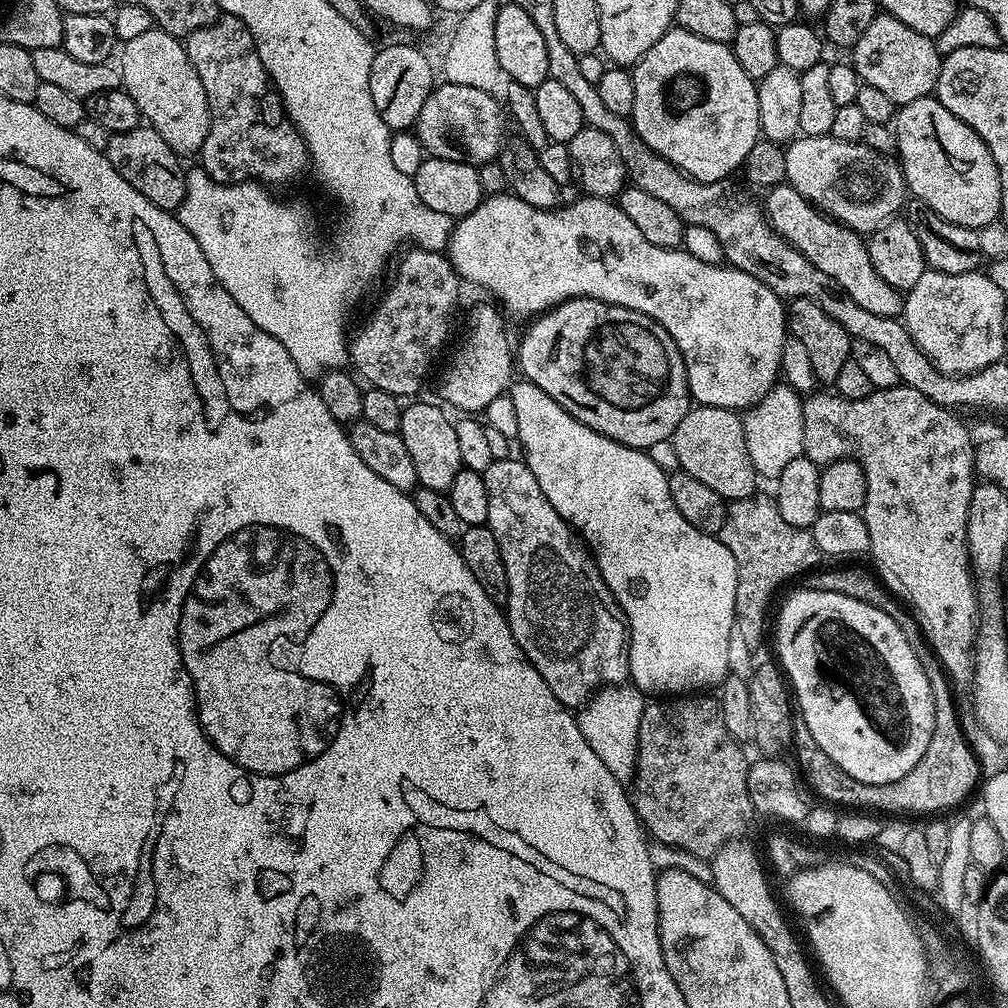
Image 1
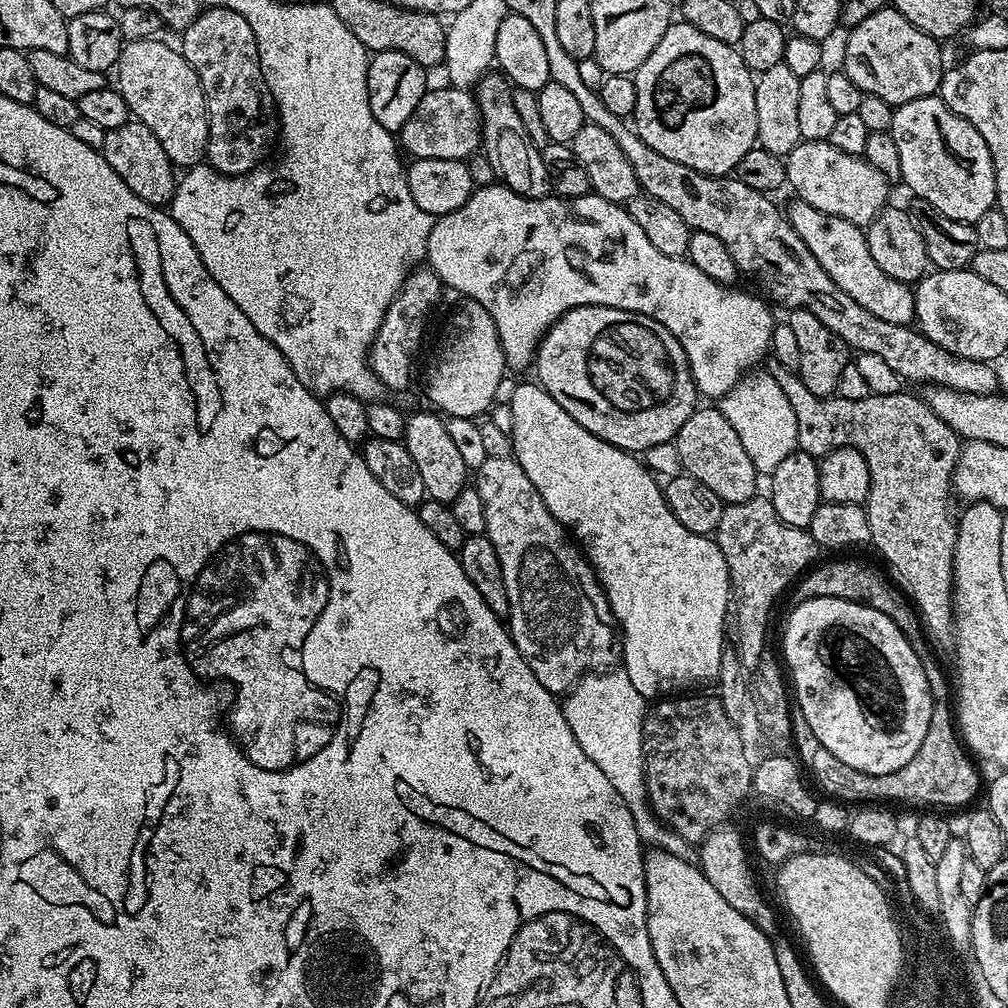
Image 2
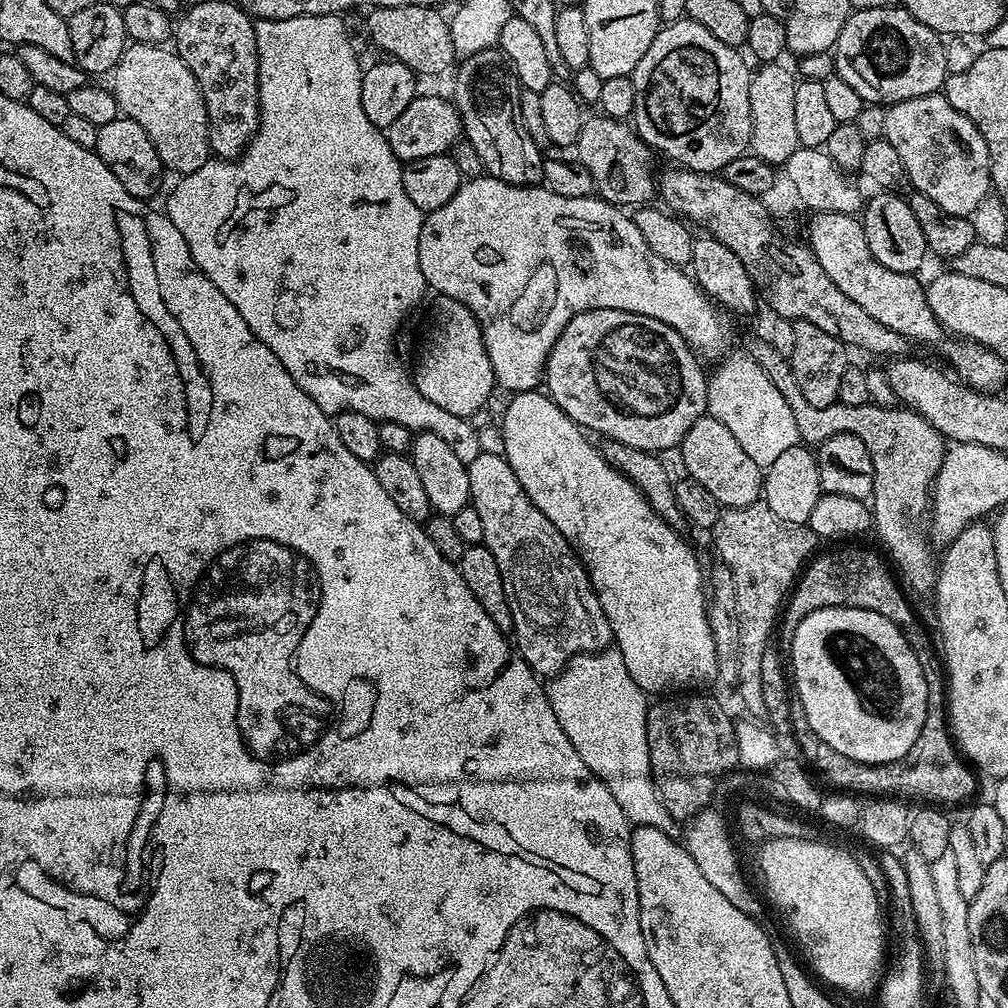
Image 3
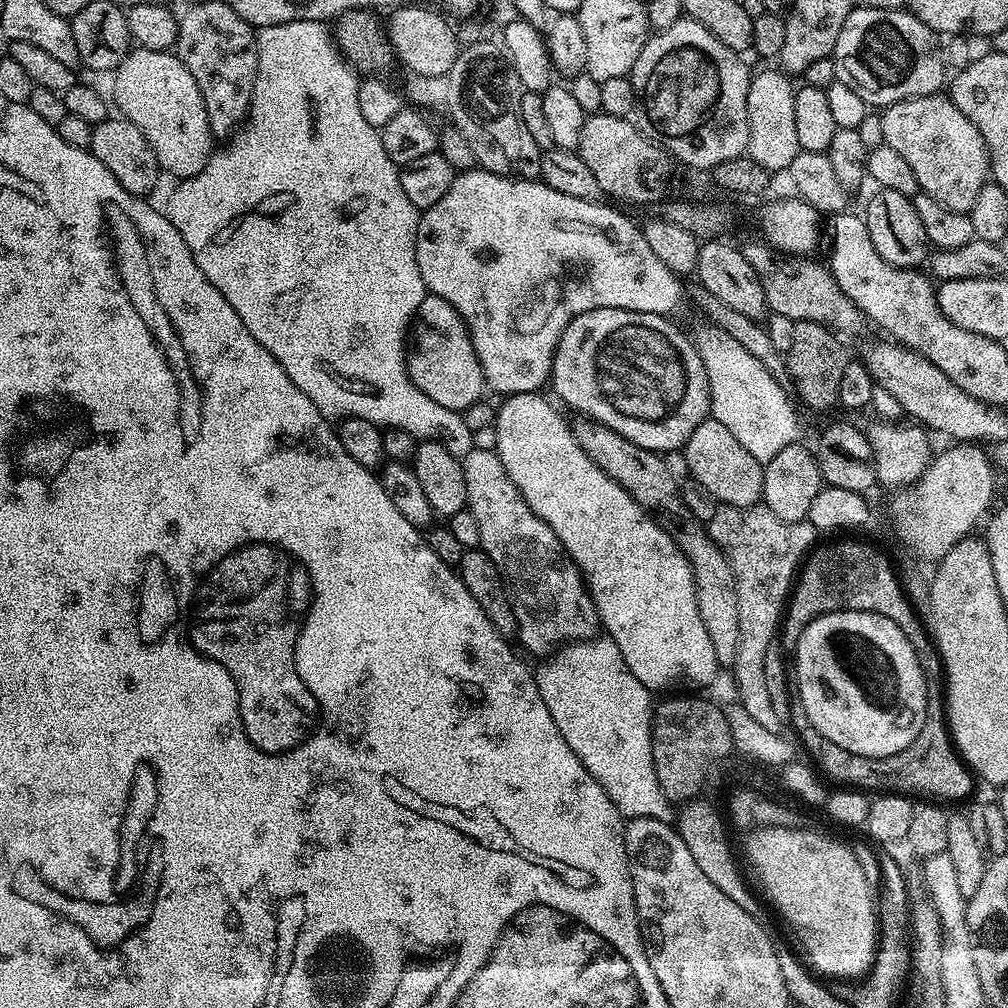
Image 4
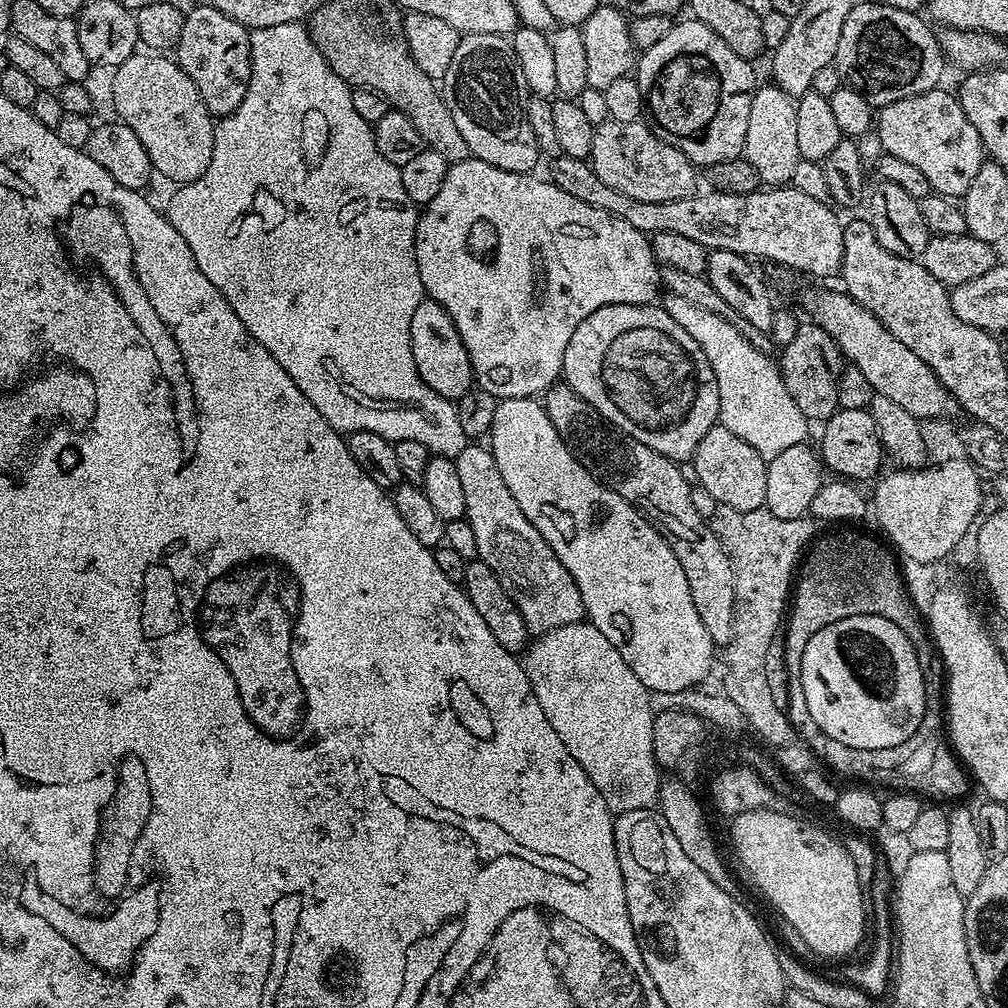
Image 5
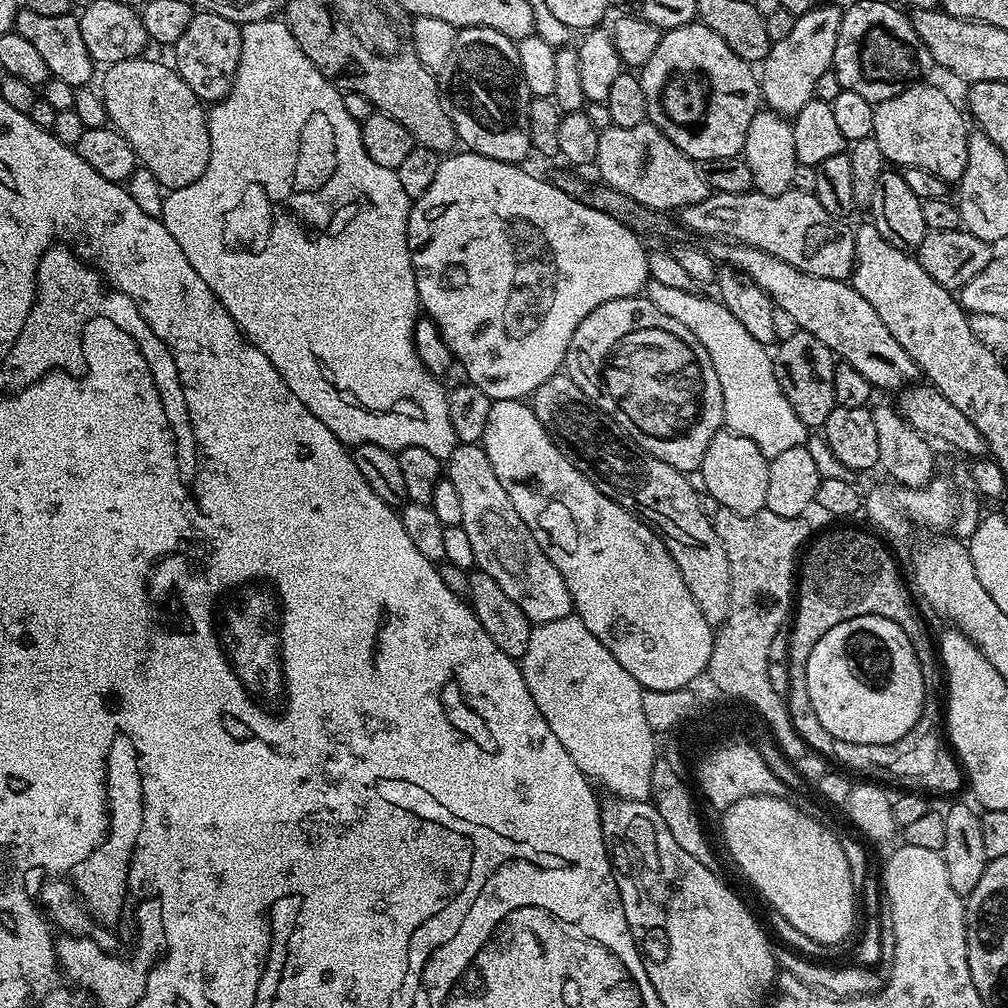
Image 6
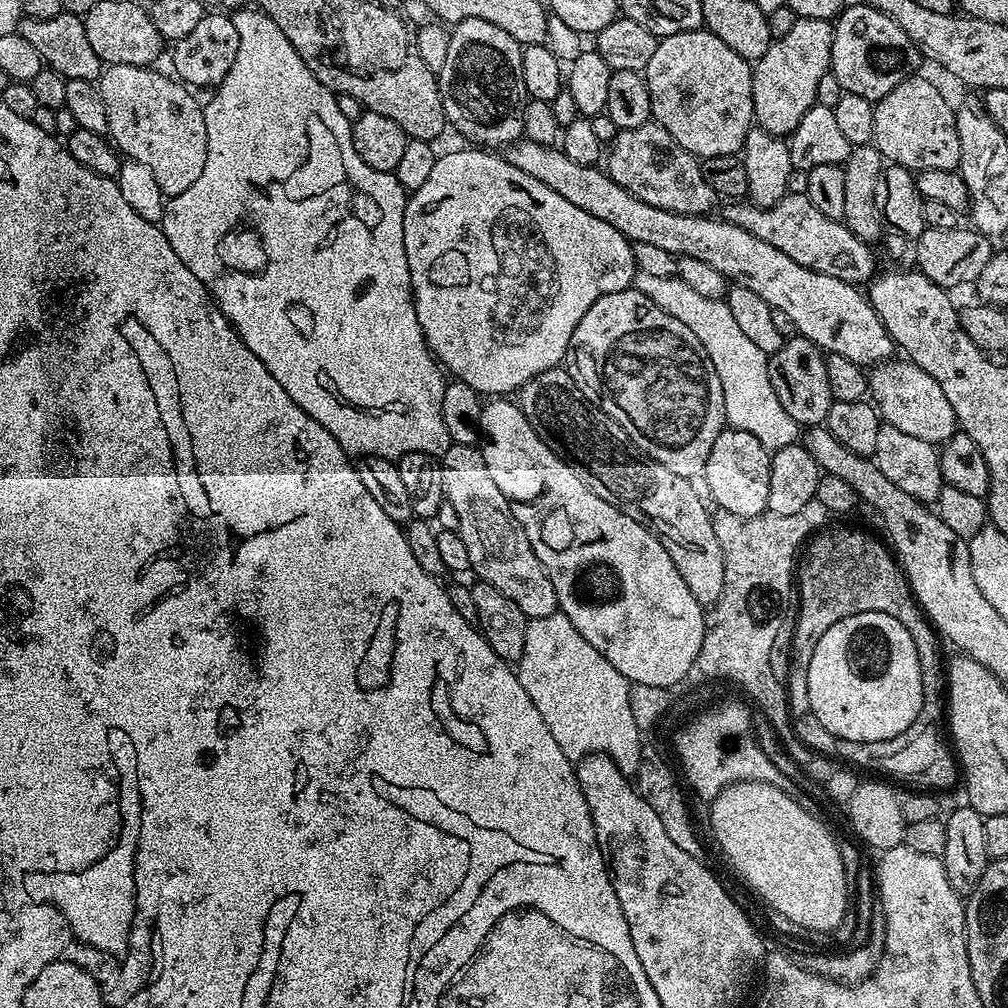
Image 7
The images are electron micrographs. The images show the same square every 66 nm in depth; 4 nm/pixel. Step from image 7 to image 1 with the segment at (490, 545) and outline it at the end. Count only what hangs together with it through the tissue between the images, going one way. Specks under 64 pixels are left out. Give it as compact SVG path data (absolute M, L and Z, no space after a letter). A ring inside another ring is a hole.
M493 459L491 466L482 475L486 482L486 494L490 494L490 514L486 526L494 534L494 538L498 538L498 550L502 554L502 562L506 566L506 582L508 583L506 622L512 631L512 638L518 642L518 646L524 651L526 658L534 666L534 670L538 670L538 674L542 674L546 686L552 688L554 698L558 698L558 702L562 702L565 708L569 710L579 710L592 699L594 690L601 686L620 686L629 679L628 626L624 619L624 612L618 606L616 599L610 594L610 590L598 570L596 561L593 560L592 553L588 551L583 539L577 538L574 535L573 525L562 519L554 510L554 506L550 506L550 502L546 502L546 494L542 494L542 486L538 486L534 474L530 474L530 470L523 459Z

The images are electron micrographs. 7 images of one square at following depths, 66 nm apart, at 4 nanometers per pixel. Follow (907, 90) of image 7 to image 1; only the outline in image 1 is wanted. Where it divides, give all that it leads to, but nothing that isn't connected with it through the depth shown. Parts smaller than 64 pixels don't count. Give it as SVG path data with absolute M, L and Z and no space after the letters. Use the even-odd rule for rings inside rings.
M935 95L923 96L909 104L899 105L894 117L894 131L896 134L898 163L900 169L904 171L904 182L907 191L915 199L926 202L926 206L930 206L930 210L934 210L934 214L942 214L942 218L946 218L946 222L954 222L954 226L966 226L967 228L977 229L986 226L990 222L1001 219L1000 203L1002 202L1002 186L1000 185L1000 175L998 174L998 166L994 162L994 158L990 154L986 142L982 142L982 138L978 138L978 134L974 134L974 130L970 130L970 126L966 126L966 122L962 122L962 118L954 118L954 114L950 114L950 110L946 110L946 106L942 106L942 102L937 100Z

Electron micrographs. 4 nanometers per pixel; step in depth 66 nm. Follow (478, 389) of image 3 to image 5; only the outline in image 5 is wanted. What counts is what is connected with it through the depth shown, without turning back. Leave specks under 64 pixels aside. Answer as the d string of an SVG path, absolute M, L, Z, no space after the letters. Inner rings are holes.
M425 298L414 310L410 320L410 342L418 374L432 390L451 400L458 400L469 392L474 382L469 355L453 320L433 300Z

